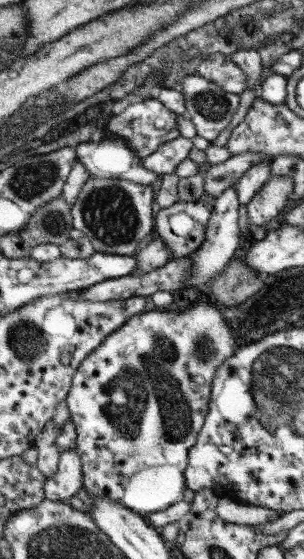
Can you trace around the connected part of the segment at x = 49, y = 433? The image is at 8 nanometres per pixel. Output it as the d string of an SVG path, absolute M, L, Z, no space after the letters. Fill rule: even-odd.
M51 420L47 427L43 429L43 433L39 433L37 440L34 442L34 447L38 451L38 468L49 479L53 474L57 474L59 470L60 457L62 451L57 445L57 436L60 430Z

